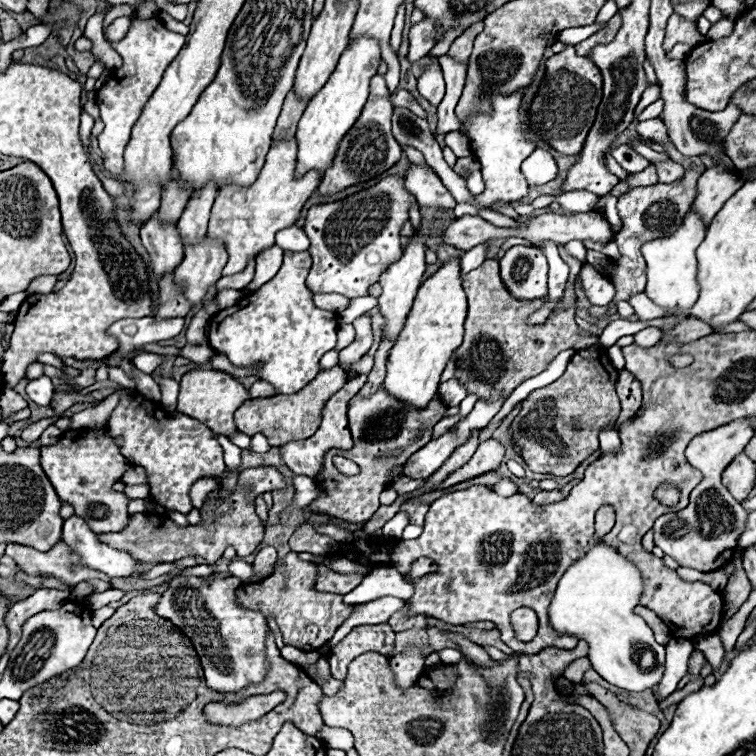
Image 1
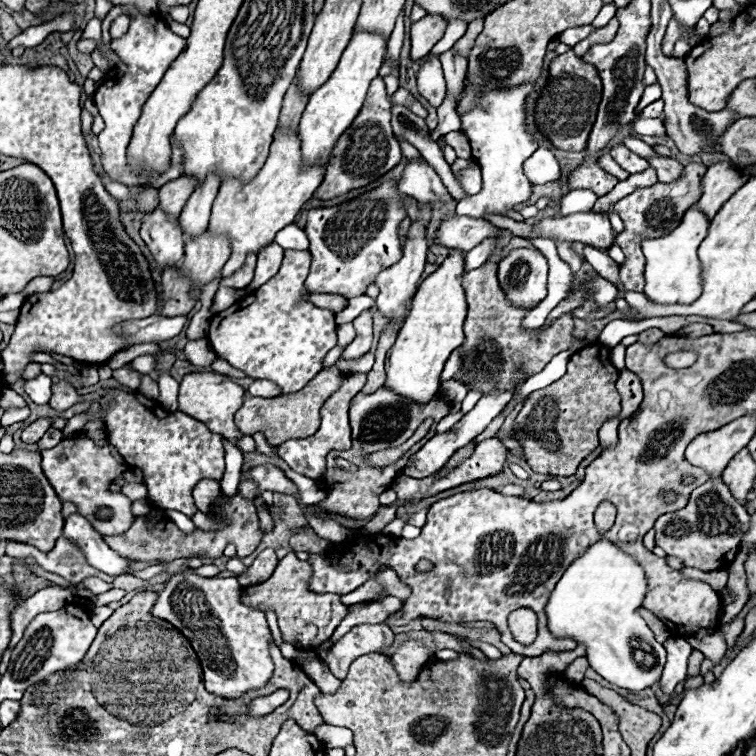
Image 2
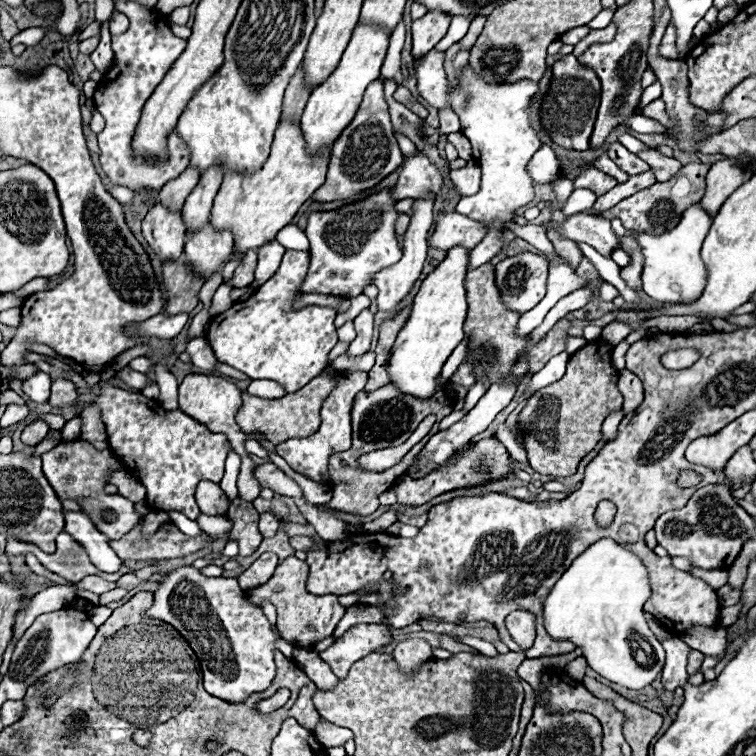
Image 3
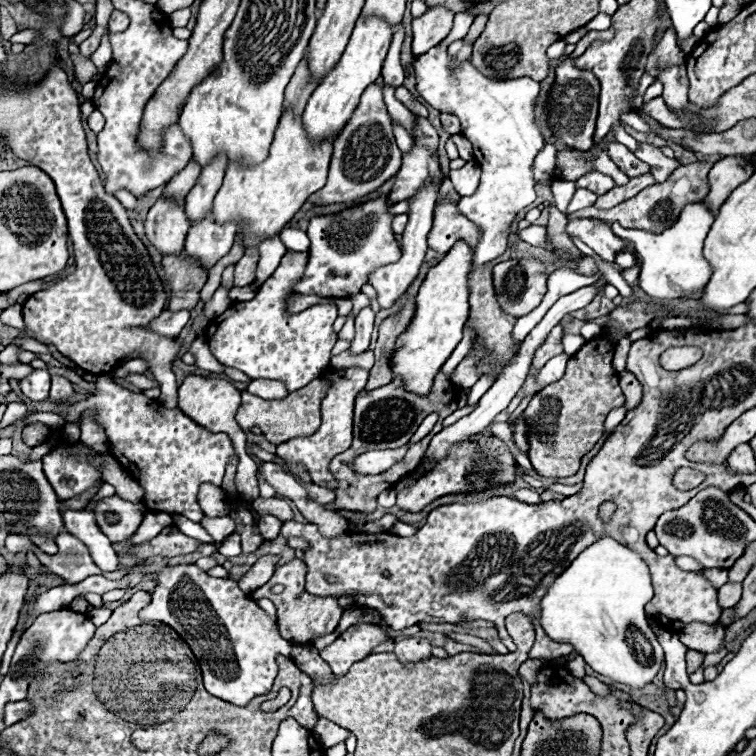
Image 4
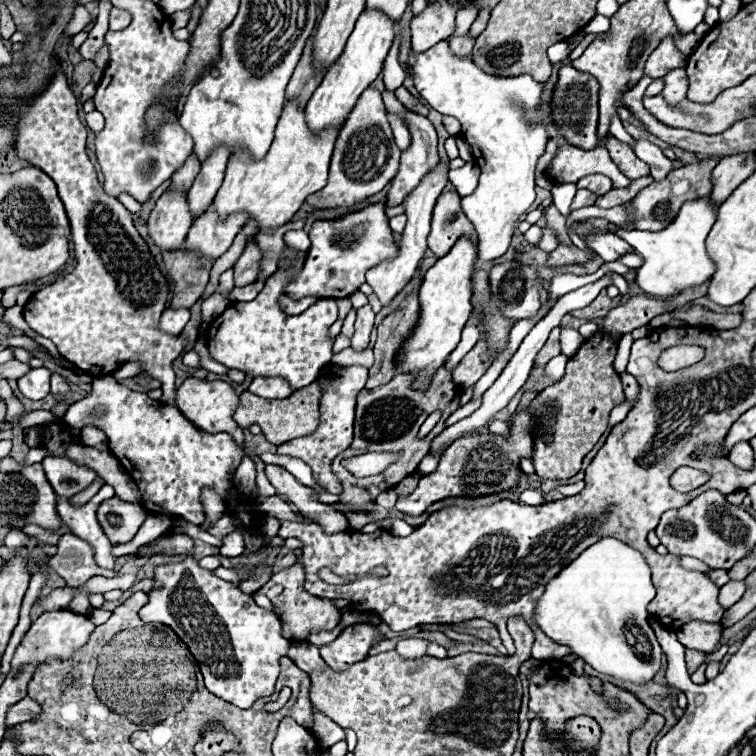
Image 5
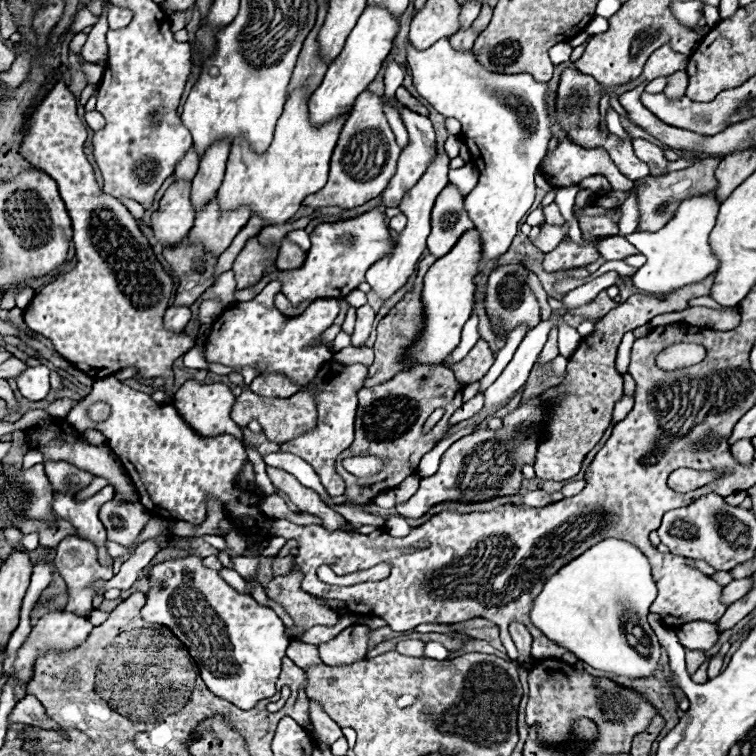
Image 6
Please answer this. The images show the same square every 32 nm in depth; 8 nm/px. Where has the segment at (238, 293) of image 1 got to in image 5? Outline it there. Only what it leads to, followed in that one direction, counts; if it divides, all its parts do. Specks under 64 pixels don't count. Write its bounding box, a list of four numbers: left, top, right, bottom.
[201,292,230,322]

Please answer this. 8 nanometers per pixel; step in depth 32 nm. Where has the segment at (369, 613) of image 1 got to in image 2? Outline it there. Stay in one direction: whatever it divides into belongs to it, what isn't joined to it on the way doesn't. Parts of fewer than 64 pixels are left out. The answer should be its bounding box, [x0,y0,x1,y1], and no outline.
[330,596,402,640]

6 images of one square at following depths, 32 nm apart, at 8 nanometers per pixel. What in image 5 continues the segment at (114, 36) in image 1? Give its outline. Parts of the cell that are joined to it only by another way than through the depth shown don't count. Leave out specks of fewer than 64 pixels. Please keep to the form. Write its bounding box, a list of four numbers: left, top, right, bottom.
[110,8,130,32]

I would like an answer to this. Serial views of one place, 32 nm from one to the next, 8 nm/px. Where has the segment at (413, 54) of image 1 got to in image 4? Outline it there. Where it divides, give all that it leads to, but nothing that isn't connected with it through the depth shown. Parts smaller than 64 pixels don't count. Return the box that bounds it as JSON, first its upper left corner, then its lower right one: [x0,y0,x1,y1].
[412,8,454,56]

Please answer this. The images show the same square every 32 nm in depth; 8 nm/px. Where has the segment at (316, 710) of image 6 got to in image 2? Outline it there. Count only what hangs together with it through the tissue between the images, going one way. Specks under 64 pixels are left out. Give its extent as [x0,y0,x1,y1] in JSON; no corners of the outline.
[314,724,352,748]

